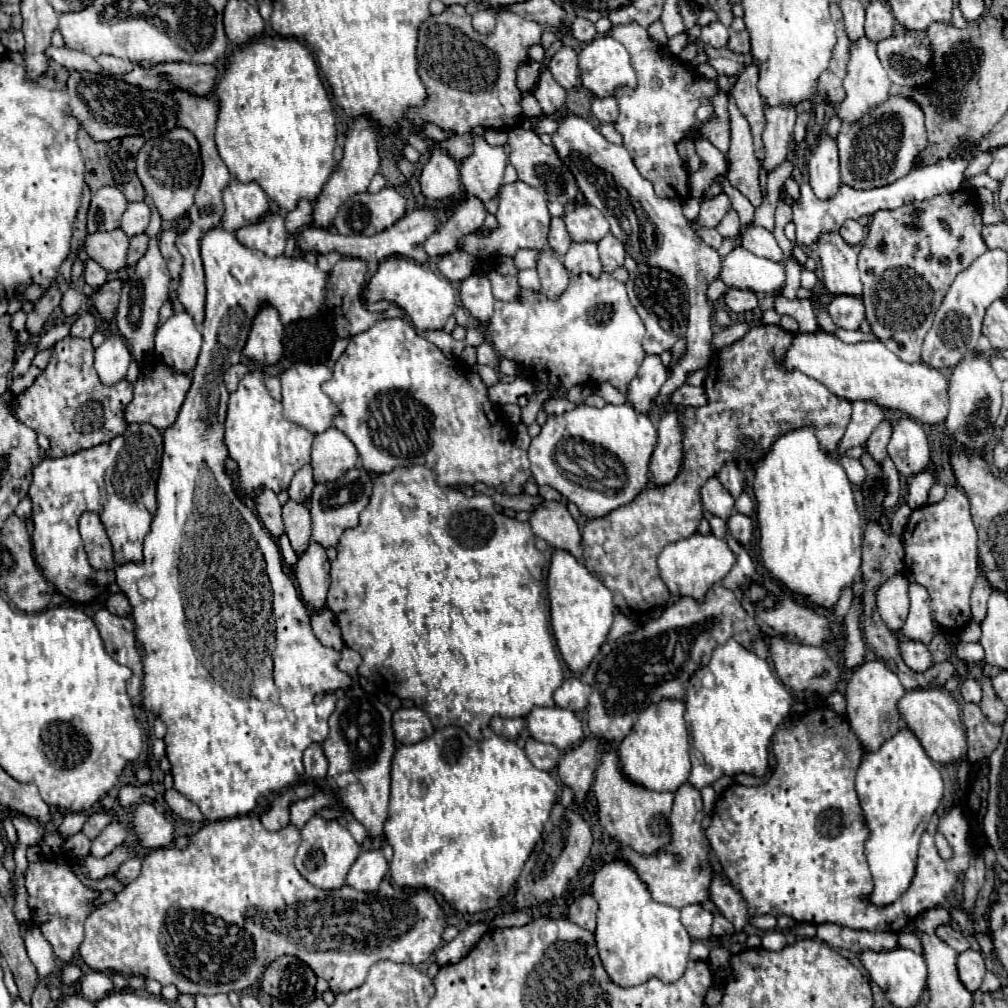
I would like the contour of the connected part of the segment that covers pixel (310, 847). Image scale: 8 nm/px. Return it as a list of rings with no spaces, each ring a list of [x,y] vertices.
[[[313,816],[301,830],[301,846],[295,854],[295,868],[301,872],[301,876],[311,882],[313,886],[321,890],[337,890],[345,884],[345,876],[349,872],[349,866],[359,856],[359,844],[353,840],[349,830],[341,826],[337,820],[323,820],[319,816]]]

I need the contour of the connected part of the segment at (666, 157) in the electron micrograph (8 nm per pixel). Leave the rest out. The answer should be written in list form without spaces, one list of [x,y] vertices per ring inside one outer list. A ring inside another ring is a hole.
[[[637,22],[613,26],[609,34],[629,50],[639,78],[635,88],[619,86],[615,90],[615,98],[619,102],[615,130],[621,134],[623,144],[627,144],[627,152],[635,154],[635,166],[641,176],[655,186],[657,194],[661,194],[661,198],[683,202],[691,194],[689,172],[685,168],[685,160],[677,154],[677,144],[697,130],[697,106],[701,106],[701,98],[715,98],[719,92],[717,82],[699,76],[687,62],[667,54],[655,40],[651,40],[647,28],[637,26]]]

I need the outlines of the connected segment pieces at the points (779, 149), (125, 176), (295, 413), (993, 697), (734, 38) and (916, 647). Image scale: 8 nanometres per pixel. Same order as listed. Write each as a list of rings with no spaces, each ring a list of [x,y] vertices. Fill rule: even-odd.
[[[793,104],[765,106],[765,118],[767,118],[767,126],[763,132],[765,160],[761,164],[765,166],[765,170],[771,172],[787,156],[787,142],[793,134],[797,108]]]
[[[79,130],[77,144],[85,158],[85,182],[89,184],[89,188],[93,192],[97,192],[101,186],[115,186],[125,194],[125,198],[129,202],[145,200],[143,184],[135,174],[135,158],[143,146],[141,136],[127,136],[127,138],[117,138],[117,140],[109,140],[109,142],[93,142],[93,138],[89,138],[89,134],[85,130]]]
[[[297,362],[291,368],[287,368],[279,380],[281,380],[281,388],[283,388],[283,416],[287,420],[291,420],[293,424],[299,424],[303,428],[307,428],[313,434],[319,434],[323,430],[327,430],[331,426],[331,420],[337,412],[337,408],[333,406],[333,402],[329,400],[327,394],[323,394],[321,384],[327,382],[331,378],[331,370],[325,364],[305,364],[305,362]]]
[[[983,674],[981,680],[979,680],[979,684],[981,684],[981,690],[983,690],[983,698],[981,698],[981,704],[979,704],[981,710],[983,710],[983,714],[985,714],[991,722],[1003,724],[1005,718],[1007,718],[1007,712],[1005,712],[1003,702],[997,698],[997,694],[995,694],[995,690],[993,690],[991,678]]]
[[[741,30],[741,32],[733,32],[731,38],[729,38],[729,44],[727,48],[731,52],[739,52],[739,54],[747,54],[751,50],[751,44],[749,44],[749,32],[747,30]]]
[[[909,640],[909,642],[903,642],[899,646],[901,650],[901,656],[905,660],[905,664],[915,670],[915,672],[927,672],[929,668],[935,666],[933,662],[933,656],[929,652],[929,648],[923,644],[923,642],[915,642],[915,640]]]

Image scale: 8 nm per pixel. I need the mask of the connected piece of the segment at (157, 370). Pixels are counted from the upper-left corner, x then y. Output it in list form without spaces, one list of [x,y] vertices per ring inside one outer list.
[[[155,362],[149,368],[141,368],[141,374],[135,382],[135,396],[129,402],[129,406],[125,408],[125,420],[129,424],[147,422],[147,424],[153,424],[157,430],[169,428],[177,420],[177,414],[183,406],[183,400],[185,400],[185,394],[189,392],[191,382],[193,382],[191,374],[177,372],[169,366],[165,366],[163,362]]]

